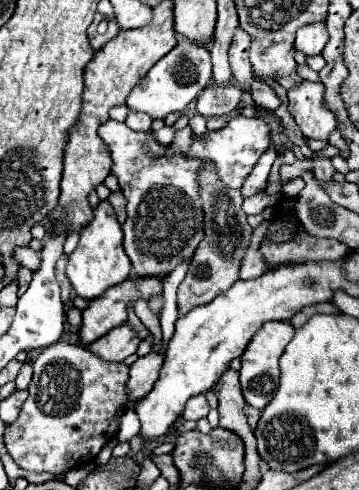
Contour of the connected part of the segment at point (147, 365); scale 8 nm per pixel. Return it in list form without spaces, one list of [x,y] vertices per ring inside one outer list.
[[[149,352],[143,358],[137,358],[137,362],[131,366],[129,370],[129,380],[127,380],[127,406],[133,408],[135,402],[139,402],[141,398],[147,396],[147,392],[151,392],[155,380],[159,378],[159,370],[163,366],[163,354],[155,354]]]

